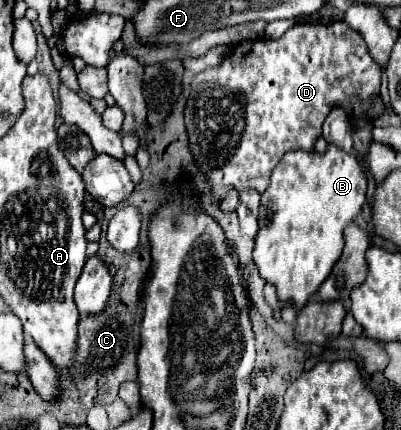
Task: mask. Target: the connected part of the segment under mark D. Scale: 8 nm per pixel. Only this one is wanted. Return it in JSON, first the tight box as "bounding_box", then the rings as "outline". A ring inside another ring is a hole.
{"bounding_box":[185,21,385,203],"outline":[[[345,21],[331,25],[303,23],[291,27],[281,39],[255,39],[233,47],[231,55],[221,65],[193,77],[191,95],[185,107],[189,149],[211,187],[213,201],[221,203],[231,189],[255,189],[265,193],[271,171],[287,151],[315,149],[323,121],[335,107],[341,107],[351,121],[375,121],[385,111],[379,87],[381,65],[371,57],[361,33],[353,31]]]}

